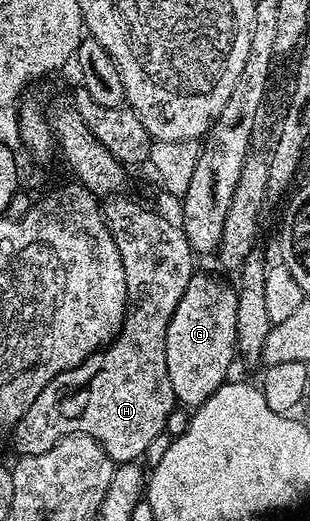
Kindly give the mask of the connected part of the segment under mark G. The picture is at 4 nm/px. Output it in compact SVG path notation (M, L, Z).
M192 273L165 338L169 382L180 405L199 407L226 383L229 366L237 354L237 296L238 291L221 279L211 274Z

